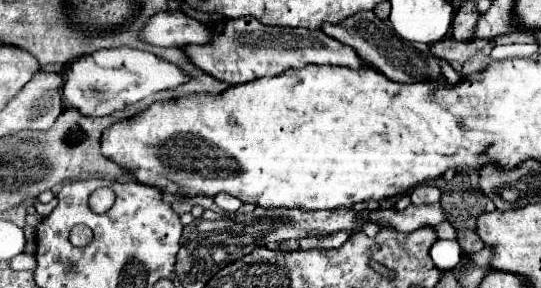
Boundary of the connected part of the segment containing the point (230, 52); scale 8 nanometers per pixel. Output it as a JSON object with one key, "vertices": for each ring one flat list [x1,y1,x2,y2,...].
{"vertices":[[239,18,221,22,211,22,215,28,213,44,205,46,187,46,185,52,195,66,215,76,217,80,229,84,245,84,263,76,277,76,287,70,297,70,307,64,331,64,331,66,347,66,361,68,363,62,349,46,343,46,335,38,329,38,321,30,305,30,305,28,283,28,283,26,265,26,255,18]]}

